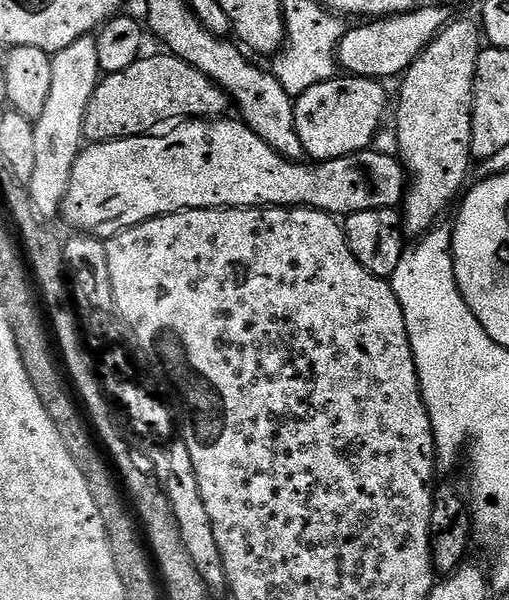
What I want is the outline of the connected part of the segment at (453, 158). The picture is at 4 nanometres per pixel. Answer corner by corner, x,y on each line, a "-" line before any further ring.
451,19
402,74
403,86
395,109
395,137
399,140
397,156
407,174
401,220
412,238
418,239
434,228
438,222
435,220
447,209
447,201
454,202
464,192
463,180
473,164
471,103
480,52
480,26

